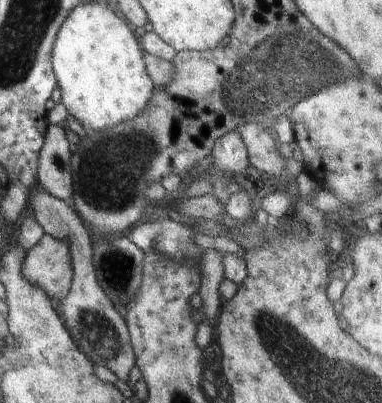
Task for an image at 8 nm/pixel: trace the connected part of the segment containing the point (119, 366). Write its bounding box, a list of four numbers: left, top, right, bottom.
[28,189,136,380]

